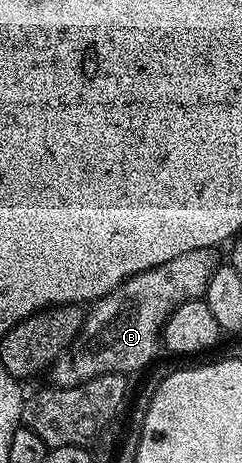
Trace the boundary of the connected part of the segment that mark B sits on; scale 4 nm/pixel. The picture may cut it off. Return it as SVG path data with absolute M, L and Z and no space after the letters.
M194 250L185 256L177 256L177 260L169 260L157 268L149 268L145 272L130 274L113 292L90 303L83 319L83 327L79 329L79 337L75 339L68 353L64 354L49 371L56 387L76 386L82 382L93 380L106 374L122 374L131 376L134 370L146 371L156 361L161 350L161 335L167 318L183 302L199 300L206 295L209 276L213 276L217 265L216 251Z

